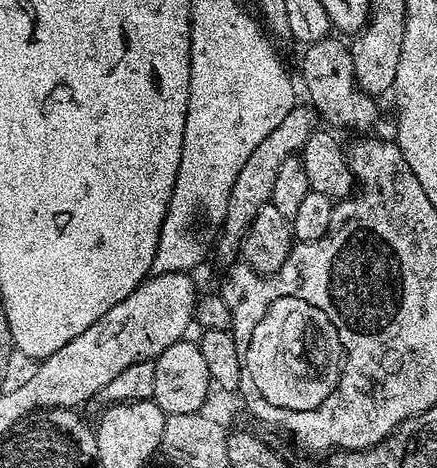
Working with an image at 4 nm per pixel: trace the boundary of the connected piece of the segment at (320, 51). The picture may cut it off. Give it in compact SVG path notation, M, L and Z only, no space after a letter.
M330 36L310 42L301 54L301 78L305 81L305 90L309 93L308 101L322 119L330 122L328 125L346 126L349 130L365 132L369 125L377 118L376 101L362 91L359 86L357 72L352 70L352 56L350 47L337 36Z

